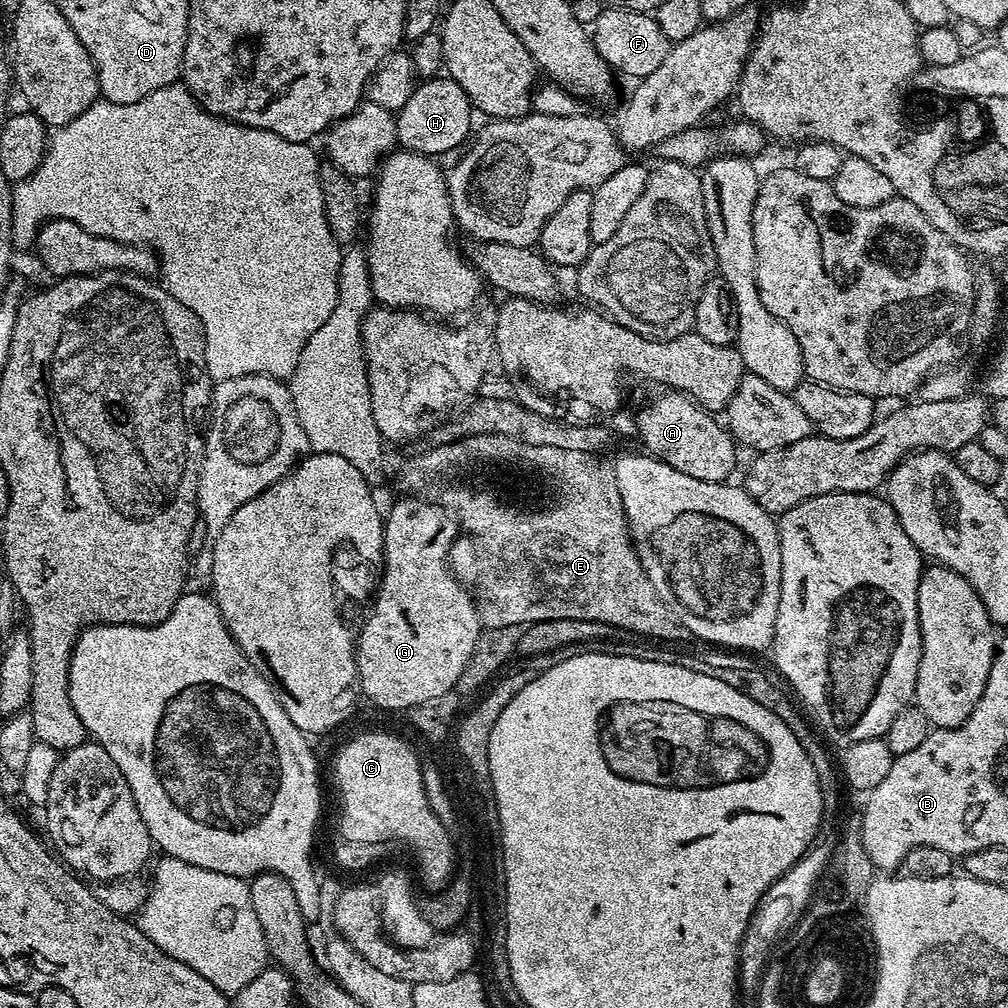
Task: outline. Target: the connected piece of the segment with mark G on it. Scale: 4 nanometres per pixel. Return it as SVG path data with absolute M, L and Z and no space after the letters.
M423 498L397 499L384 520L384 554L382 557L382 573L384 572L384 577L381 578L380 584L378 580L378 587L375 589L370 611L363 621L356 642L356 675L359 684L371 696L376 697L376 701L379 704L416 704L416 700L428 700L428 696L440 696L440 692L444 692L444 688L448 688L448 684L452 684L452 680L456 680L456 672L460 672L461 668L464 668L464 664L474 650L475 644L479 642L482 625L479 612L476 609L476 601L472 592L456 579L456 576L449 568L448 553L457 535L458 525L456 518L440 508L436 503Z

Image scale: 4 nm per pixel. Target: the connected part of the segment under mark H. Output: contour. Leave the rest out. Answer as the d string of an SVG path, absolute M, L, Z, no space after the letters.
M441 74L417 83L410 98L406 98L406 106L395 113L396 139L401 149L419 152L421 156L440 158L443 152L455 153L469 139L473 131L472 116L474 109L468 101L466 90L462 90L462 86L458 86L451 76Z

